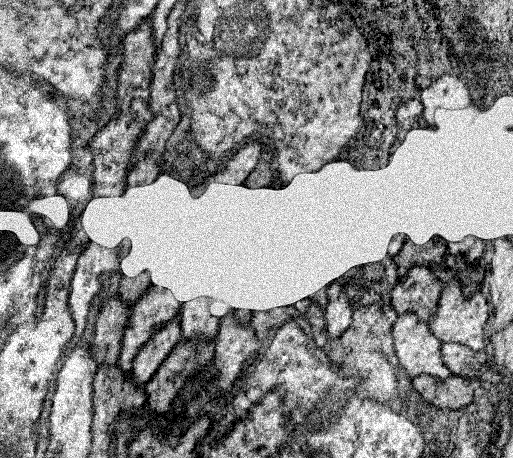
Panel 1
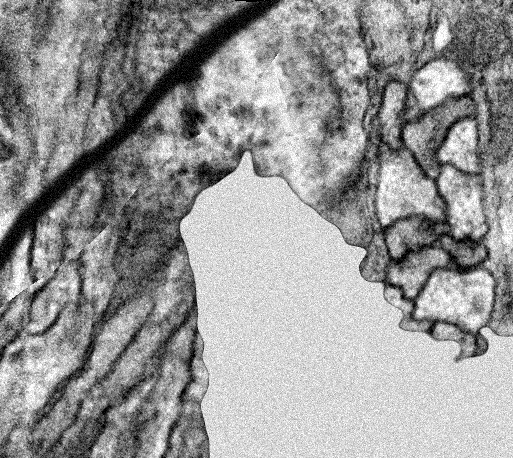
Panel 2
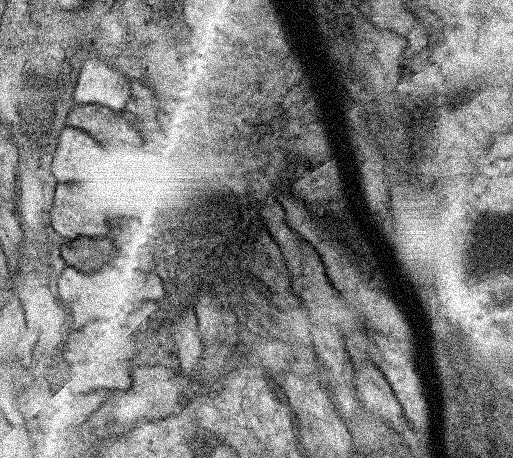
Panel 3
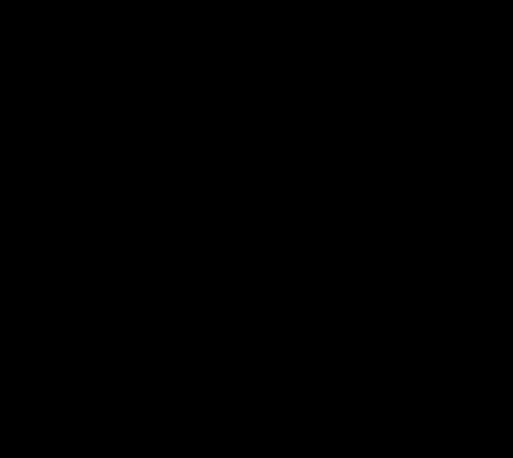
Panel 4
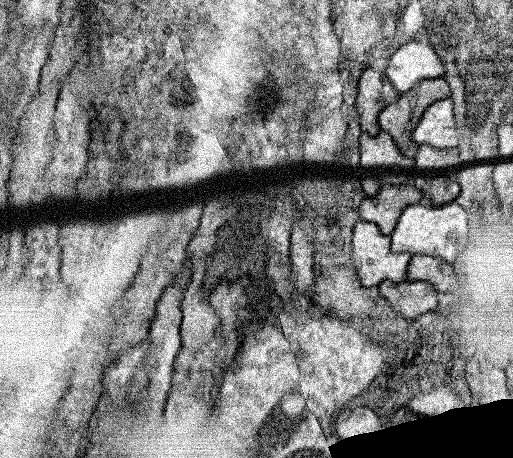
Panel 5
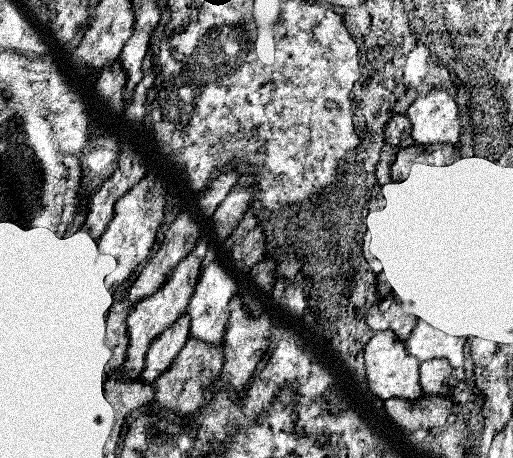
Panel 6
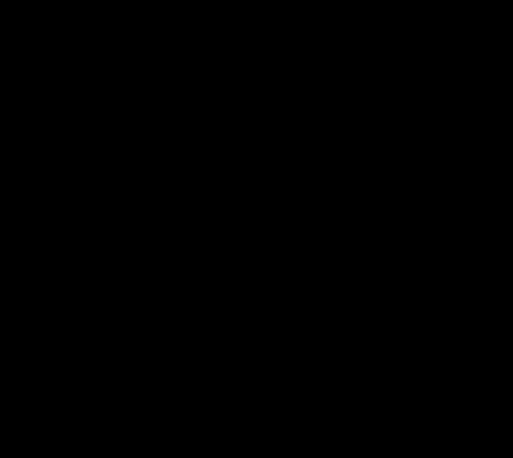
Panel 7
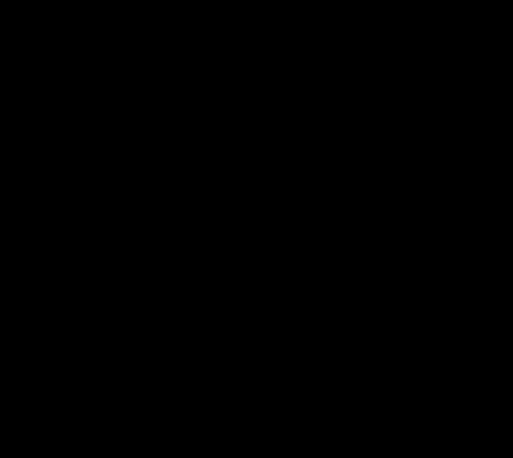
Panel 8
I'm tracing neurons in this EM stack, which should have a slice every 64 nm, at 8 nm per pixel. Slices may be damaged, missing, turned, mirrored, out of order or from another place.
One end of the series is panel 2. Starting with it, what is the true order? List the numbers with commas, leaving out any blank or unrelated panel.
2, 5, 3, 6, 1

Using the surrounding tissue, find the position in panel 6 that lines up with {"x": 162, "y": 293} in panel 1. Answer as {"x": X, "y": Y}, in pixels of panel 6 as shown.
{"x": 177, "y": 278}

